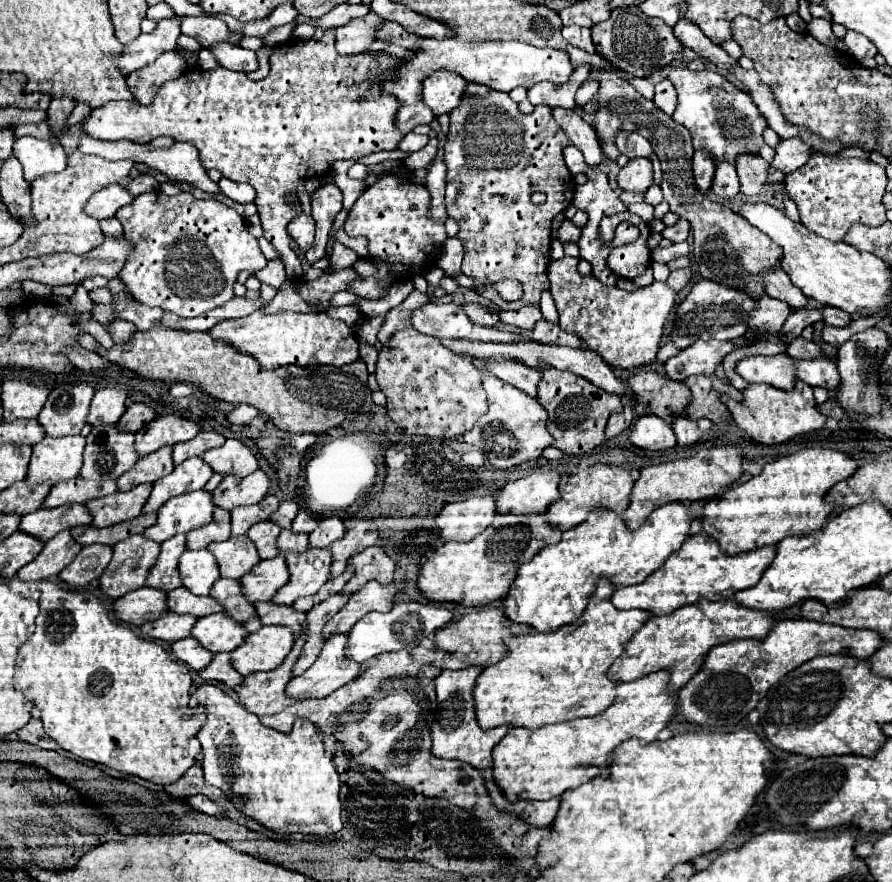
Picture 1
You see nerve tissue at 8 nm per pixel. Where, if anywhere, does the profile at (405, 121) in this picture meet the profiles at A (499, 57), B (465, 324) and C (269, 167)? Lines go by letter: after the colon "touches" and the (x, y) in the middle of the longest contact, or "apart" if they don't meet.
A: touches (412, 104)
B: apart
C: touches (397, 123)

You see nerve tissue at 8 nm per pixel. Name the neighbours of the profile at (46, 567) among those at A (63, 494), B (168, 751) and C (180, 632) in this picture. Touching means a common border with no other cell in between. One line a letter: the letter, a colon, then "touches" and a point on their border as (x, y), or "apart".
A: apart
B: touches (45, 578)
C: apart

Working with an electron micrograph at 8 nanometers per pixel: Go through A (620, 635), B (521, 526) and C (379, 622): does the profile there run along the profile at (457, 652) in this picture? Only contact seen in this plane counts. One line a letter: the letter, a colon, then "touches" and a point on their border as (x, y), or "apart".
A: touches (507, 647)
B: touches (480, 606)
C: touches (442, 628)

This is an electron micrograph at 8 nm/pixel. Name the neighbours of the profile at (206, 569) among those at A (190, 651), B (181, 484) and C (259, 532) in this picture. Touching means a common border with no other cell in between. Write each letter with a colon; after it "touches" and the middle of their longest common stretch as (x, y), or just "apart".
A: apart
B: apart
C: apart

